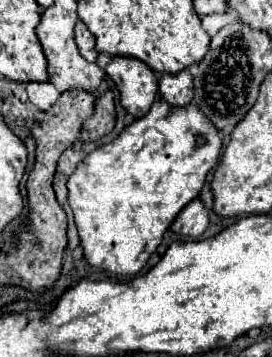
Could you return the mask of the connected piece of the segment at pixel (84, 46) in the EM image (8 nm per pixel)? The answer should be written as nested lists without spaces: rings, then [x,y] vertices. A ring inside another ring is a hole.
[[[78,20],[78,24],[76,24],[74,40],[76,40],[76,44],[78,44],[80,54],[82,54],[88,62],[94,62],[94,60],[98,58],[96,42],[94,42],[94,34],[90,34],[90,30],[86,30],[86,24],[84,24],[82,20]]]

